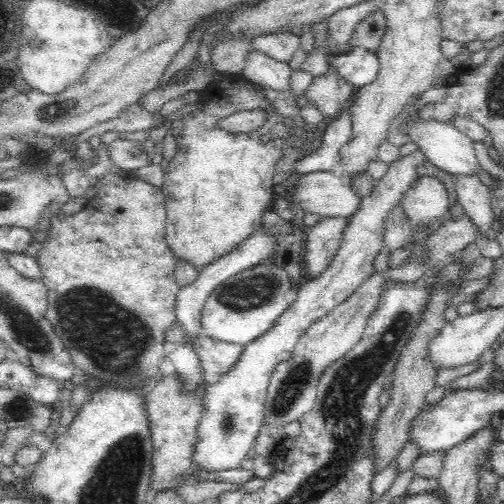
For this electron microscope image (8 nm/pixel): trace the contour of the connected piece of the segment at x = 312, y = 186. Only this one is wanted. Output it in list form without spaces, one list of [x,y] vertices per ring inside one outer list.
[[[315,171],[309,174],[300,175],[296,182],[292,201],[298,204],[302,211],[319,215],[320,217],[332,217],[350,219],[360,208],[362,198],[354,193],[354,190],[342,177],[335,176],[330,171]]]

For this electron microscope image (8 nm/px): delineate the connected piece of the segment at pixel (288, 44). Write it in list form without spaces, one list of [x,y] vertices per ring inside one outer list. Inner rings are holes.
[[[291,31],[258,35],[252,39],[250,45],[251,50],[262,51],[278,61],[289,62],[300,46],[300,36]]]

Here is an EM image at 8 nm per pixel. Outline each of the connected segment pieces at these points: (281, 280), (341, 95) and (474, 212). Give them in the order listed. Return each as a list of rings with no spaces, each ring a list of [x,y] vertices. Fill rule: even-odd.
[[[271,260],[237,272],[221,282],[207,298],[200,316],[205,335],[224,342],[250,344],[262,336],[292,303],[293,290],[287,272]]]
[[[336,71],[313,77],[312,83],[305,90],[308,102],[314,104],[325,120],[338,118],[340,112],[348,108],[356,88]]]
[[[452,174],[458,204],[456,210],[468,217],[479,229],[478,238],[486,238],[486,231],[494,229],[496,217],[492,213],[489,188],[477,176]]]

